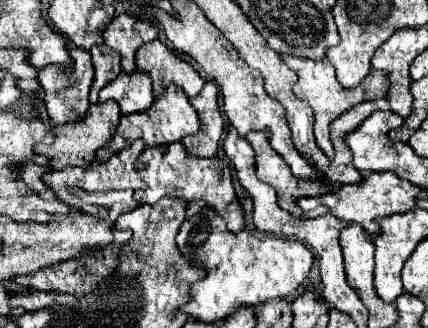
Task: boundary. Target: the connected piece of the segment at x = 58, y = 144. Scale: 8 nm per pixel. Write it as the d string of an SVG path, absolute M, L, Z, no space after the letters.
M108 99L104 103L90 105L90 109L84 113L84 117L80 117L70 127L52 127L50 131L54 135L54 143L48 147L42 147L40 153L48 159L52 169L64 169L68 165L86 167L96 157L96 151L110 141L112 133L116 133L118 121L120 121L120 105L116 105L116 101Z

